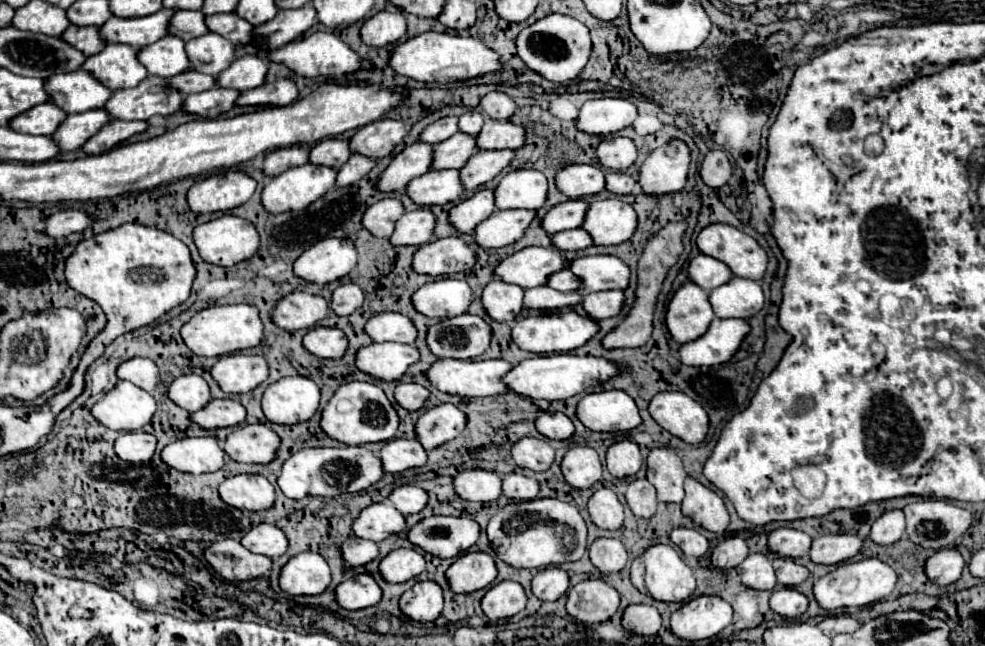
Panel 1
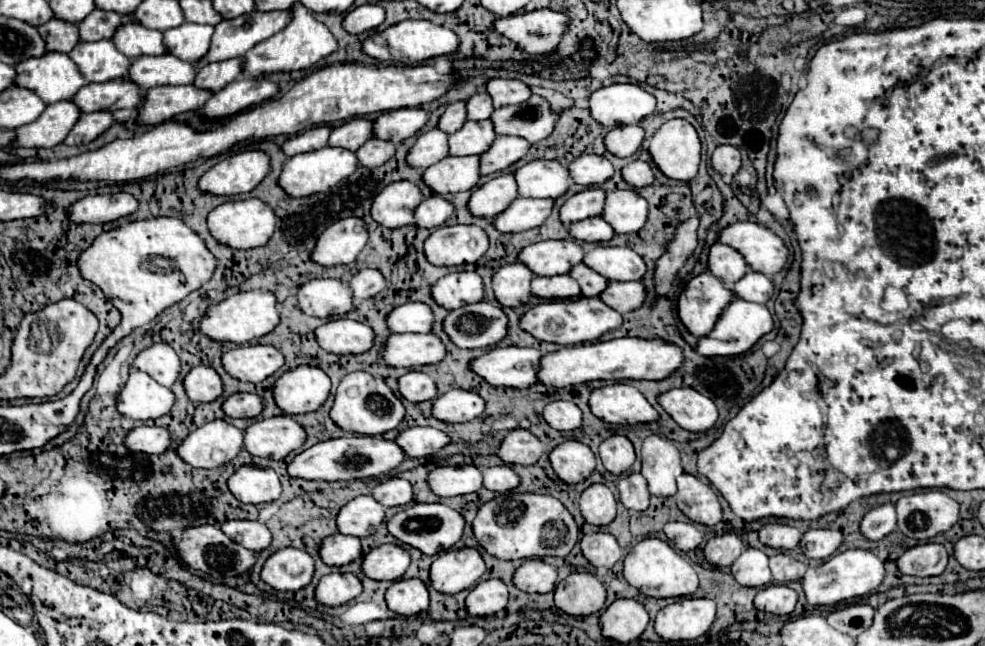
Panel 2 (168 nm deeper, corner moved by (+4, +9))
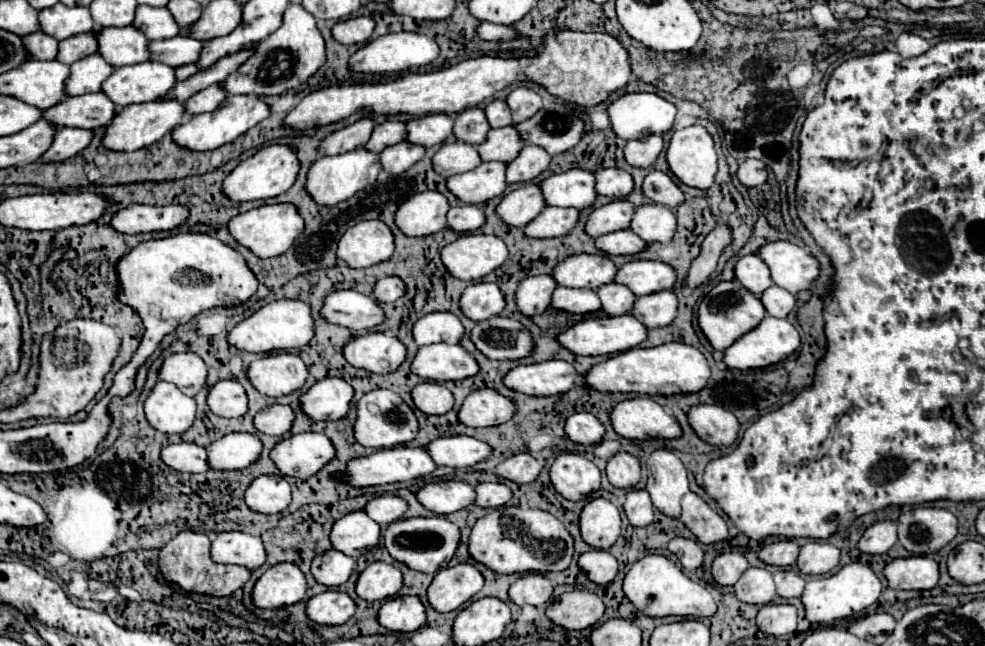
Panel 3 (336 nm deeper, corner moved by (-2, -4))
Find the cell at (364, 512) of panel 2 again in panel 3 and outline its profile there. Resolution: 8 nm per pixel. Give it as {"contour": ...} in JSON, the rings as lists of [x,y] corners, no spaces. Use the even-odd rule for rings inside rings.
{"contour":[[[353,511],[335,521],[329,539],[335,551],[357,559],[357,551],[379,545],[379,535],[379,525],[365,511]]]}

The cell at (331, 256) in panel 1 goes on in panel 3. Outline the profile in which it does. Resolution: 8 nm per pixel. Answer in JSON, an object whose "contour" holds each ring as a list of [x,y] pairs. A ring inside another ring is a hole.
{"contour":[[[373,219],[373,221],[359,221],[339,241],[337,259],[347,261],[353,269],[363,269],[377,265],[381,261],[389,261],[395,251],[395,237],[393,231]]]}

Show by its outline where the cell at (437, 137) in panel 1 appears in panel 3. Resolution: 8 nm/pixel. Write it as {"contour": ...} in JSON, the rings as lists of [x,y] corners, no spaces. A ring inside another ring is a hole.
{"contour":[[[479,107],[473,109],[465,109],[455,117],[455,129],[453,135],[459,141],[471,143],[471,145],[481,145],[487,139],[489,133],[489,121],[485,117],[485,111]]]}

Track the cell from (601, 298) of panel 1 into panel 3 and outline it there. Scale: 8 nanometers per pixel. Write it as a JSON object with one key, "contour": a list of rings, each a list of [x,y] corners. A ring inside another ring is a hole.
{"contour":[[[659,291],[653,295],[639,297],[631,315],[637,317],[649,329],[667,327],[677,317],[677,305],[679,301],[673,291]]]}

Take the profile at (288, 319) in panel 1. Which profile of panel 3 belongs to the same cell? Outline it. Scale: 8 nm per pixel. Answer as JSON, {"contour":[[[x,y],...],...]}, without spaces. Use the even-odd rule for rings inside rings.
{"contour":[[[347,289],[327,295],[323,317],[335,325],[363,331],[381,325],[385,321],[385,311],[373,297]]]}

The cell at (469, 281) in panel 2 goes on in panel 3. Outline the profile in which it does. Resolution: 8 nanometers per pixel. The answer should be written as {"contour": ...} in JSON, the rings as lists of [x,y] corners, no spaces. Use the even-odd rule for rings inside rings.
{"contour":[[[473,283],[461,295],[461,309],[473,321],[485,321],[505,309],[505,293],[497,283]]]}

